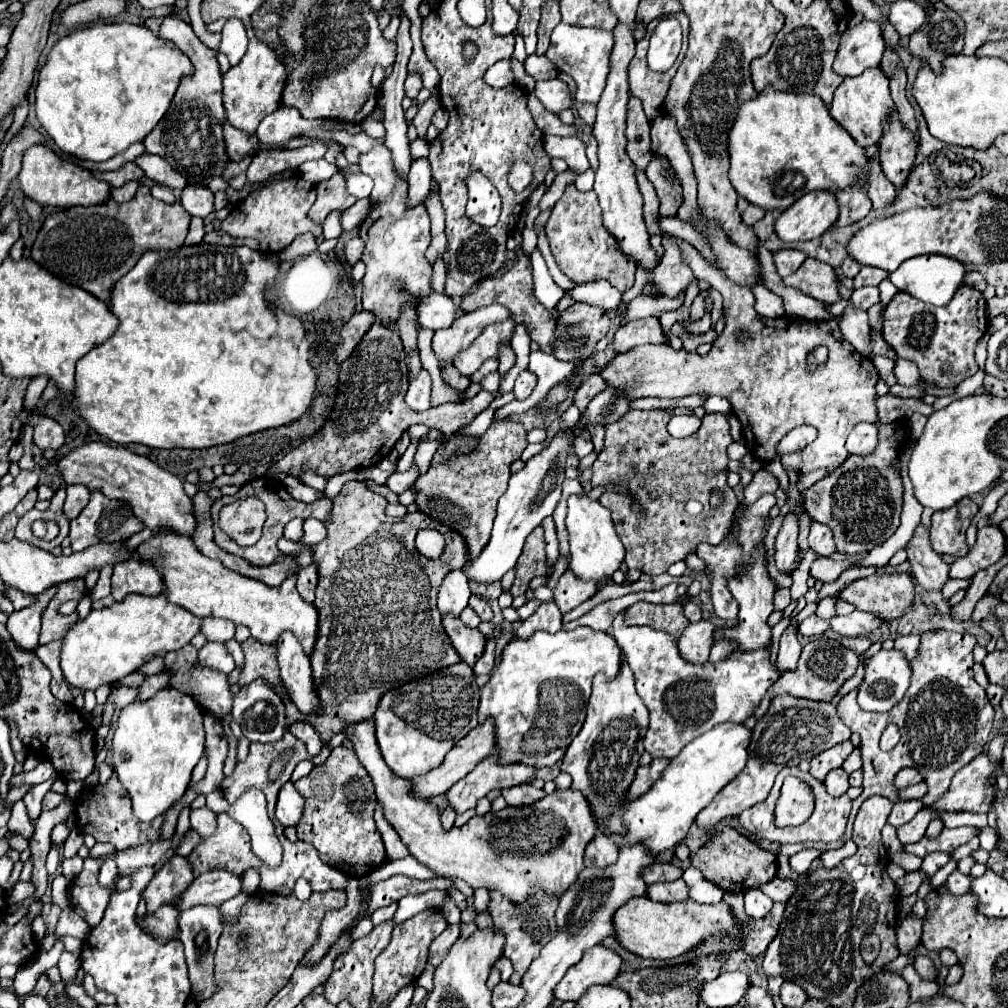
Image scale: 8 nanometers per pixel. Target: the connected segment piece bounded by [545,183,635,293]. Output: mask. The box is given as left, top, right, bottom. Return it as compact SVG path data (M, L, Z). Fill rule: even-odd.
M567 185L563 197L553 207L553 213L545 225L551 253L559 269L575 283L607 279L621 293L633 287L635 281L635 261L619 251L619 243L601 223L601 209L593 191L581 193L575 185Z

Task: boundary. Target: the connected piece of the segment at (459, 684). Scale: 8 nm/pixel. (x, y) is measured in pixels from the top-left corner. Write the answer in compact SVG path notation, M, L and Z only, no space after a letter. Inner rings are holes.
M465 661L411 681L407 691L387 691L373 715L375 737L389 769L403 779L425 775L439 767L449 749L477 725L479 685Z

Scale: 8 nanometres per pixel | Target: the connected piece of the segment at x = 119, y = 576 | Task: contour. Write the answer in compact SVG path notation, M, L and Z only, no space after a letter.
M127 559L125 563L115 565L113 569L113 597L115 601L123 601L129 593L139 593L139 595L159 595L163 589L163 579L161 573L151 567L141 563L139 559Z

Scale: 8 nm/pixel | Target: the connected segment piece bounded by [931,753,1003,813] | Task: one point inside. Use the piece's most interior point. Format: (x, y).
(970, 790)

